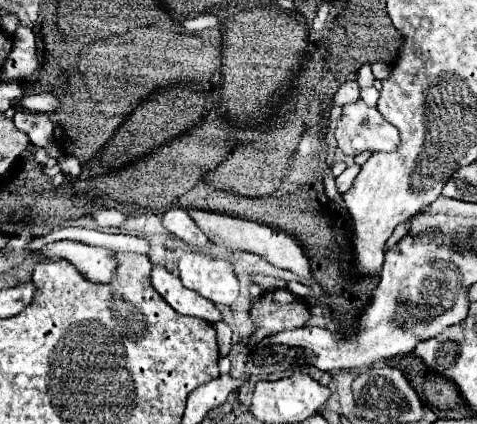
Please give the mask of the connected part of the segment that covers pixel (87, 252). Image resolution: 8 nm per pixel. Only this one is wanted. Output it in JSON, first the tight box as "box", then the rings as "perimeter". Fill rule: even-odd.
{"box":[40,240,116,282],"perimeter":[[[58,240],[54,244],[46,244],[40,254],[42,256],[54,256],[54,258],[66,258],[72,262],[90,282],[110,282],[112,270],[116,266],[112,258],[112,250],[106,248],[94,248],[82,242],[74,240]]]}

